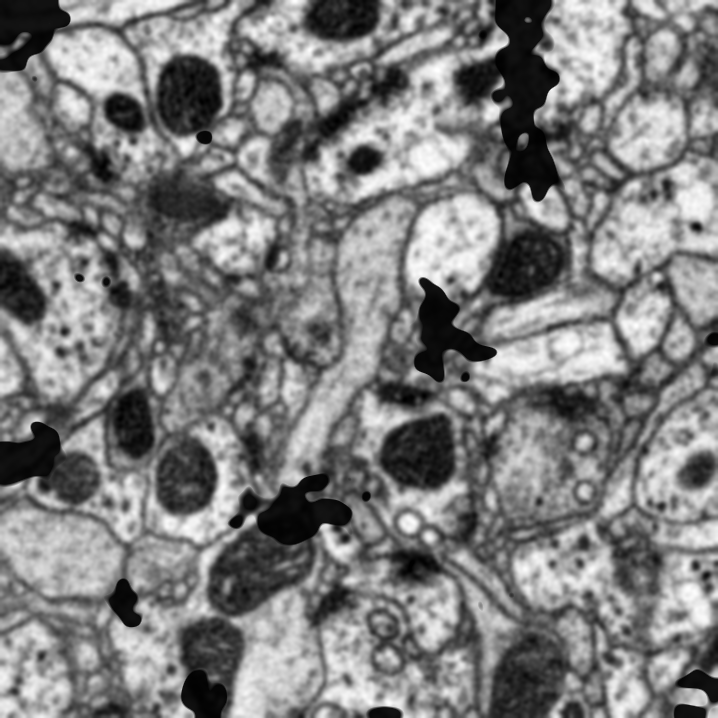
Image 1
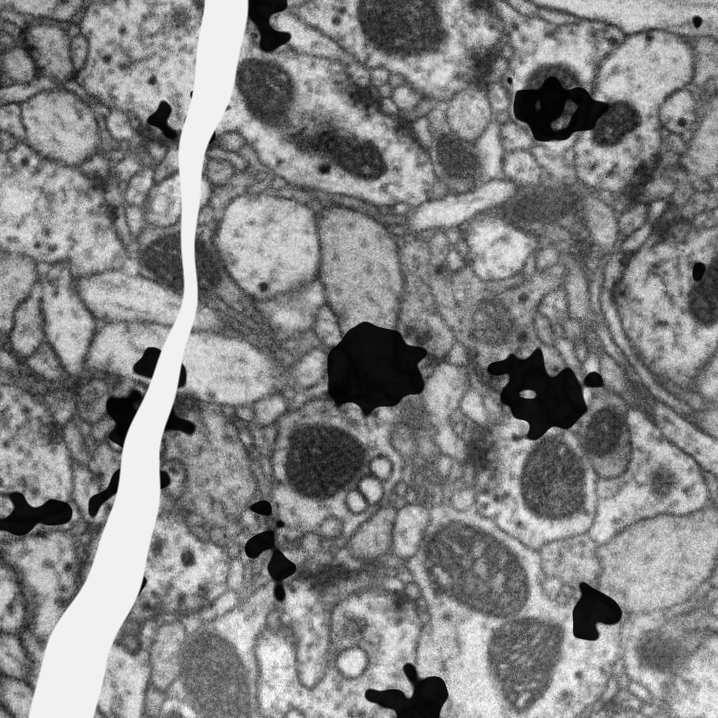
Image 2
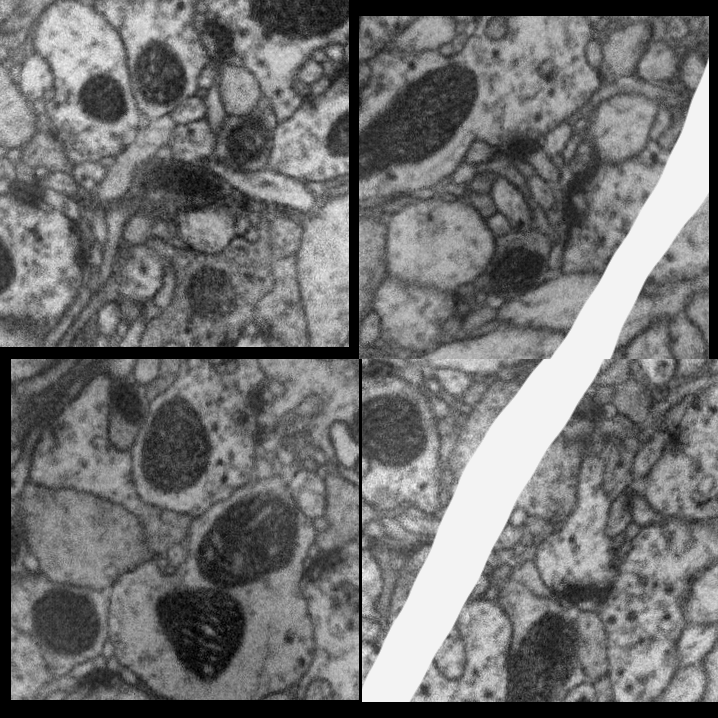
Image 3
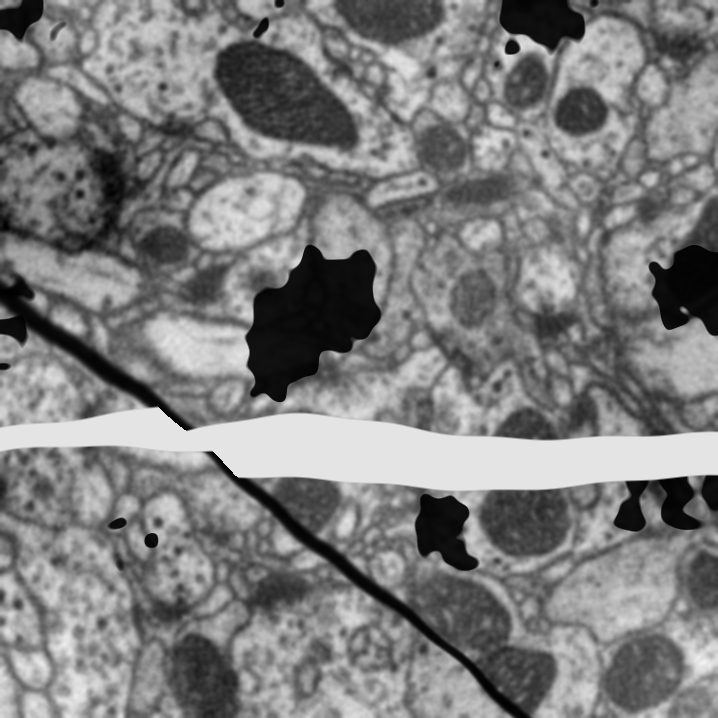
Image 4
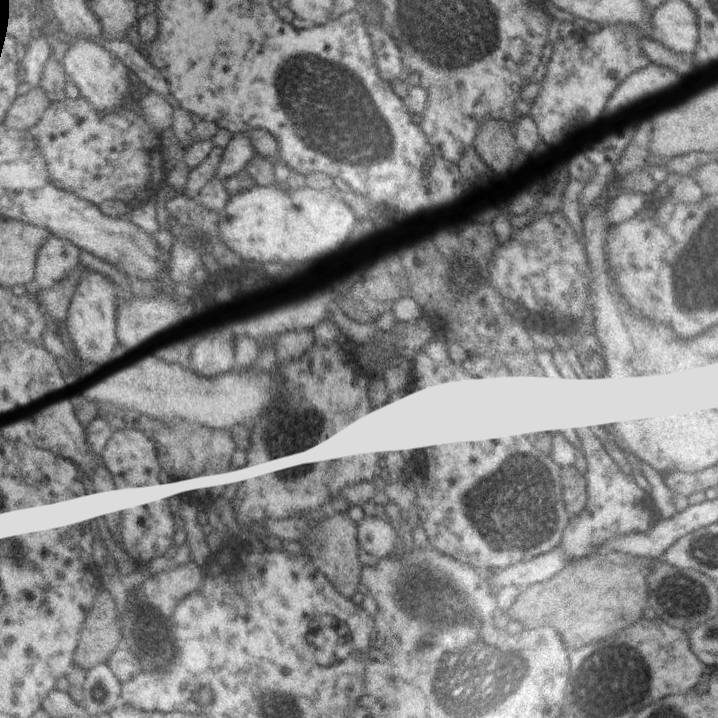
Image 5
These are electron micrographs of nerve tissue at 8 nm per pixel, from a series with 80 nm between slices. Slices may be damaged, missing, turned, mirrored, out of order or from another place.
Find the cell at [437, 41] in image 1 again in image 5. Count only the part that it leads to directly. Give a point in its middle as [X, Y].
[314, 7]

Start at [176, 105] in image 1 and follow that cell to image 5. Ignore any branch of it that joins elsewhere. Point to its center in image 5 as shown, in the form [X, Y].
[583, 68]

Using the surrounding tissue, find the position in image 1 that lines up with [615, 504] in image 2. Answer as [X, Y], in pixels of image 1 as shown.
[119, 500]

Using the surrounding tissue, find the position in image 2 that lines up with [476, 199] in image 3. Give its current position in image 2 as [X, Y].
[229, 192]

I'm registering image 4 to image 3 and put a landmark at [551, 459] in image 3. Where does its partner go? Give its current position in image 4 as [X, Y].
[206, 472]

